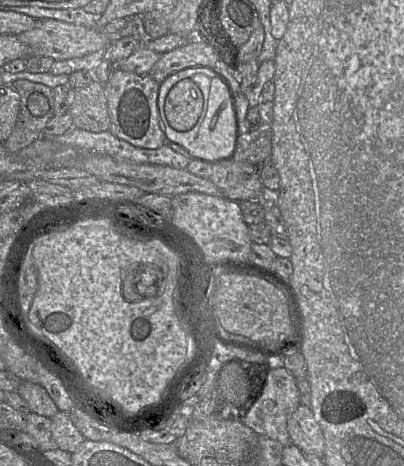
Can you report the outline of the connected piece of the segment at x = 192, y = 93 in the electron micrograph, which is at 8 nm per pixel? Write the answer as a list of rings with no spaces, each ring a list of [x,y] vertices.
[[[191,78],[177,82],[169,91],[164,105],[169,125],[178,132],[191,130],[202,109],[203,94]]]

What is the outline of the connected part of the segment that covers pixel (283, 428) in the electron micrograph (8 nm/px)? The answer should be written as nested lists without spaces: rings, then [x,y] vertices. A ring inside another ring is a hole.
[[[276,366],[276,368],[269,369],[260,398],[247,410],[242,422],[258,436],[266,436],[286,446],[291,443],[287,421],[299,406],[299,390],[296,378],[284,366]]]

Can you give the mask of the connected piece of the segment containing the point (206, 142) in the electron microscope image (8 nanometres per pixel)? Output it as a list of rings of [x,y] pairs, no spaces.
[[[216,76],[211,79],[208,109],[194,140],[198,148],[189,154],[198,160],[230,156],[235,151],[237,137],[237,118],[229,86]]]

